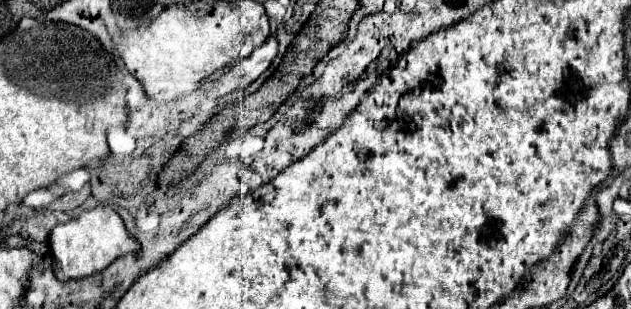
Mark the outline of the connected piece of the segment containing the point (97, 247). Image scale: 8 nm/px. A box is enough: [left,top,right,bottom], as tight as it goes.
[50,207,140,281]

